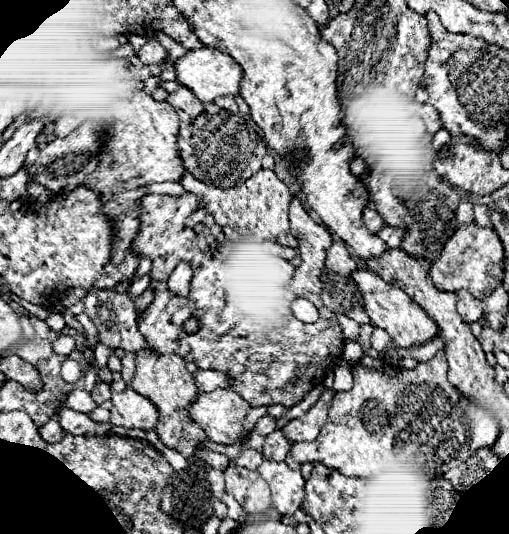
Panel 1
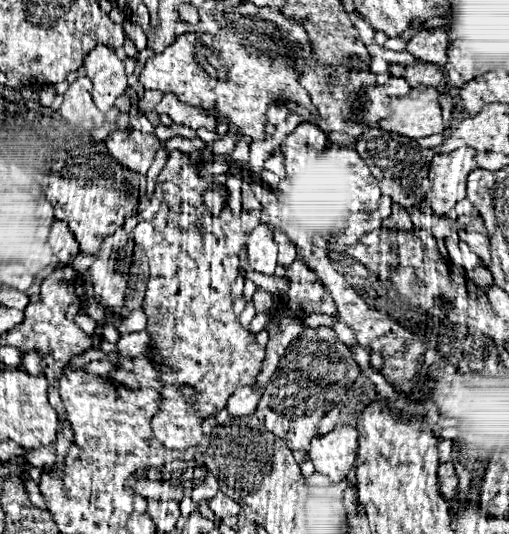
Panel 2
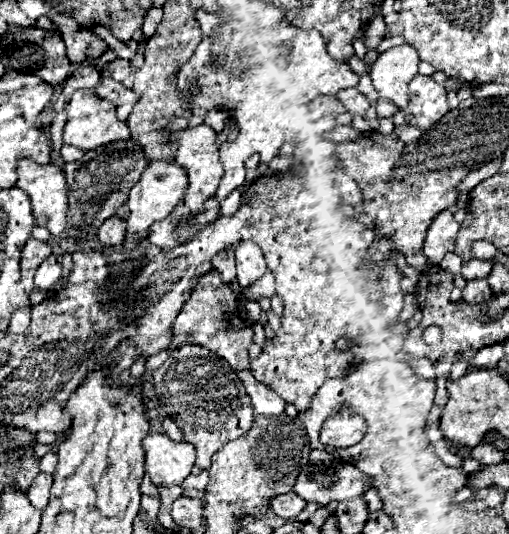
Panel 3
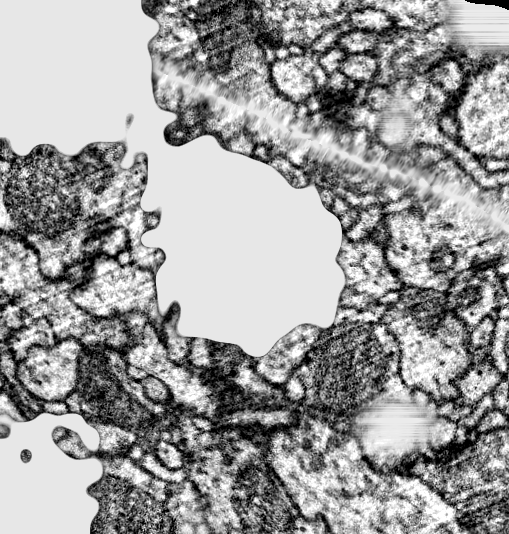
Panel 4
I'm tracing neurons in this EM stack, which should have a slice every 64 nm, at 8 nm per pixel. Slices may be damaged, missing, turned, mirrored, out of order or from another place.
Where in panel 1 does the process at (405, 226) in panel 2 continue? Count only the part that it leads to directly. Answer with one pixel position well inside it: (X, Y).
(372, 221)

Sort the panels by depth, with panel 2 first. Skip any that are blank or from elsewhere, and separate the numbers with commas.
2, 3, 4, 1

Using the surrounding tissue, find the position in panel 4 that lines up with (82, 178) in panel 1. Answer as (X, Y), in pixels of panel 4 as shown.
(445, 296)

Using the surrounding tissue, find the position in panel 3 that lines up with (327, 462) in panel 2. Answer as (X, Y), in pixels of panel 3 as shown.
(177, 466)

